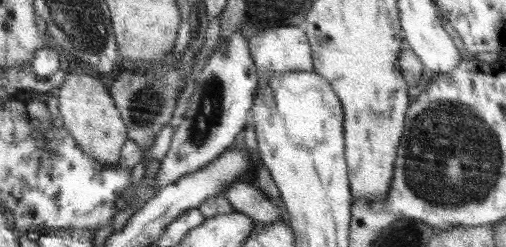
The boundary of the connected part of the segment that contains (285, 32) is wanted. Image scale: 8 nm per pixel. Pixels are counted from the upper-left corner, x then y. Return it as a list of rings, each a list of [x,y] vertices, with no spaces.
[[[286,25],[261,31],[251,37],[250,50],[257,75],[310,71],[314,66],[314,52],[302,26]]]

